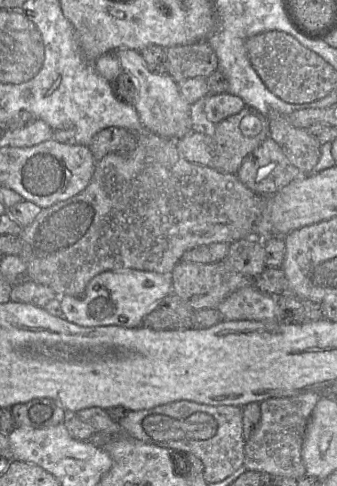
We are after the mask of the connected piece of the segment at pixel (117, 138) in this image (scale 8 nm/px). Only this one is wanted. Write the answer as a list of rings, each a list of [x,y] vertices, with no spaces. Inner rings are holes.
[[[105,128],[93,136],[88,148],[96,161],[111,153],[130,154],[137,146],[138,134],[126,128]]]

